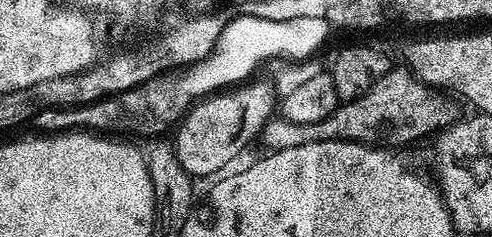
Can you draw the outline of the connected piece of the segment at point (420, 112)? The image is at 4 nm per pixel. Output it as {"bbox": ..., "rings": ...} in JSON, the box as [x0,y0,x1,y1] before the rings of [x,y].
{"bbox":[258,66,462,152],"rings":[[[392,66],[362,95],[340,102],[332,113],[318,122],[290,122],[281,114],[273,115],[261,129],[258,140],[265,144],[268,152],[331,140],[357,140],[359,144],[373,146],[400,146],[396,144],[408,144],[423,136],[431,137],[461,119],[462,112],[456,109],[455,102],[444,96],[448,97],[435,87],[423,84],[406,67]]]}

